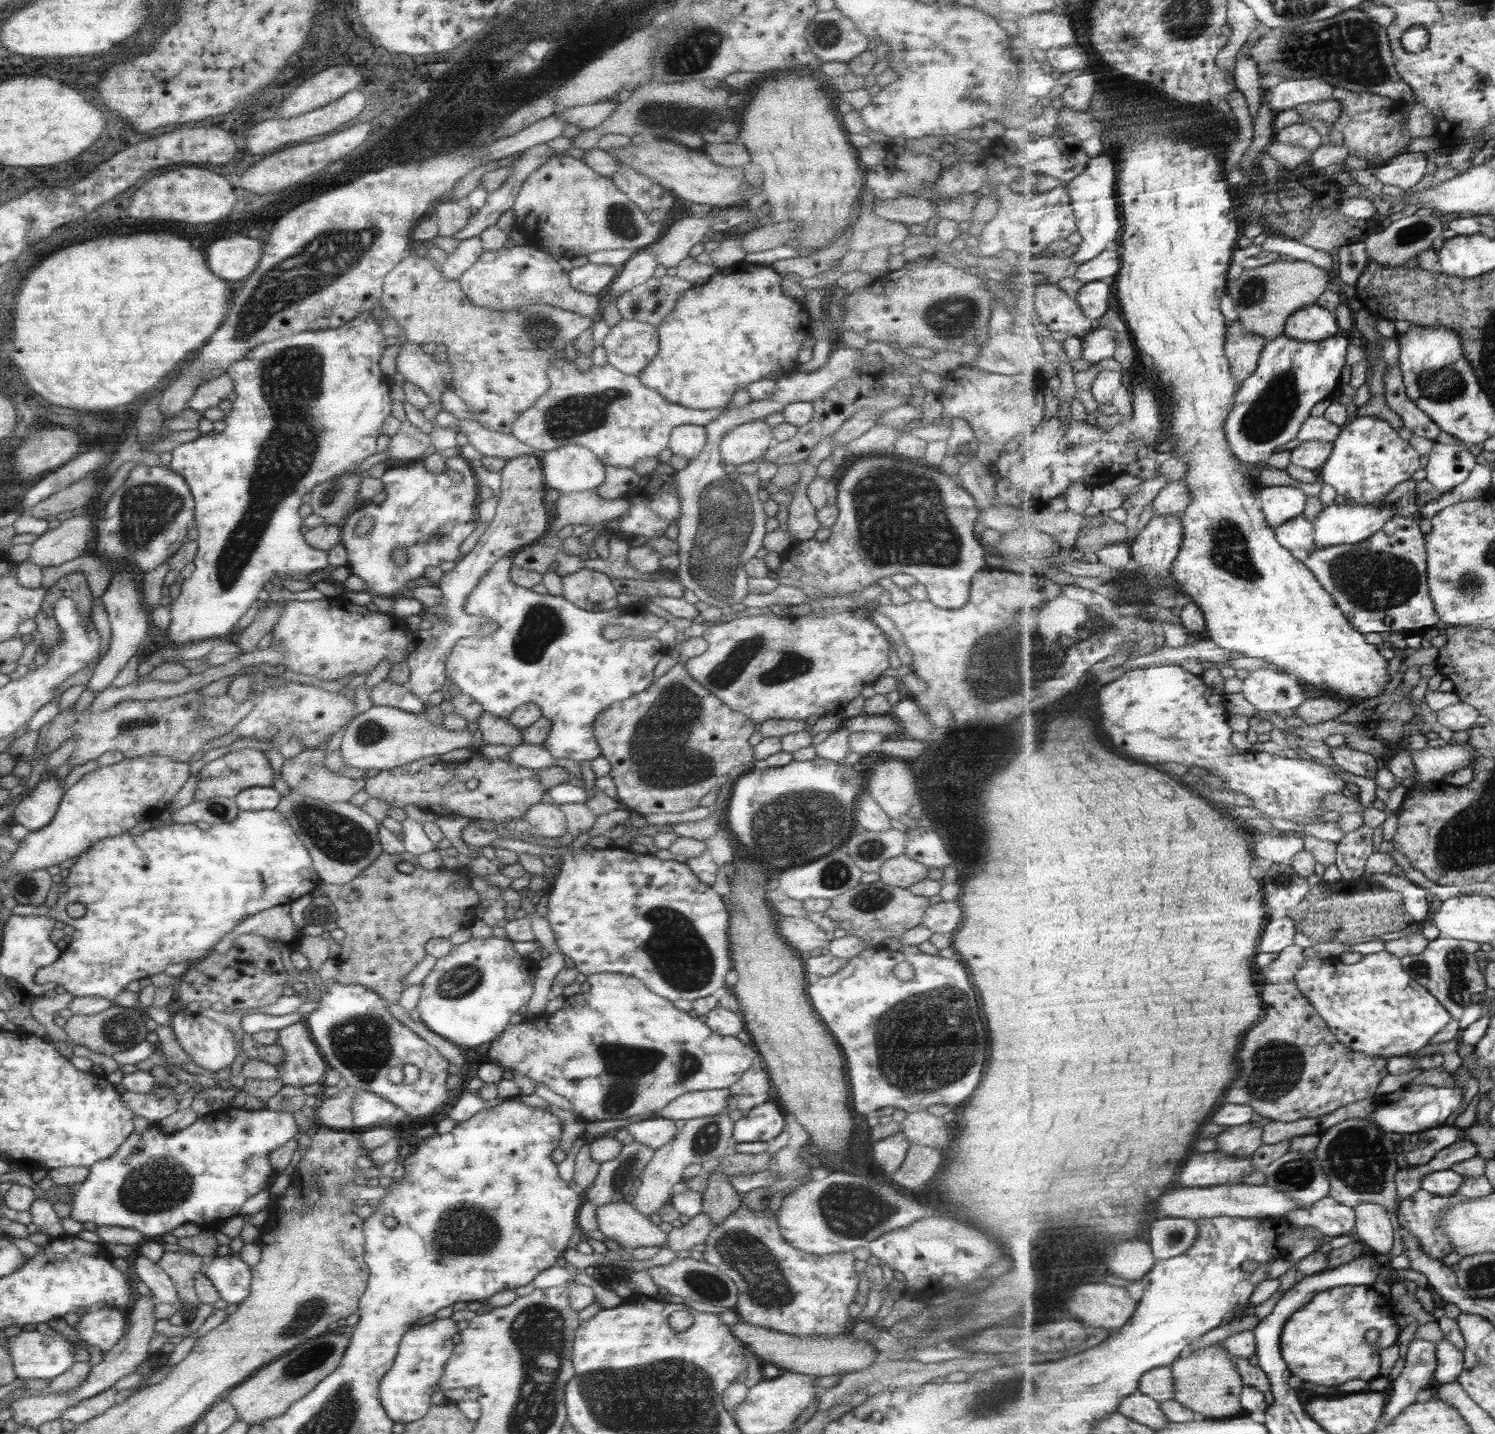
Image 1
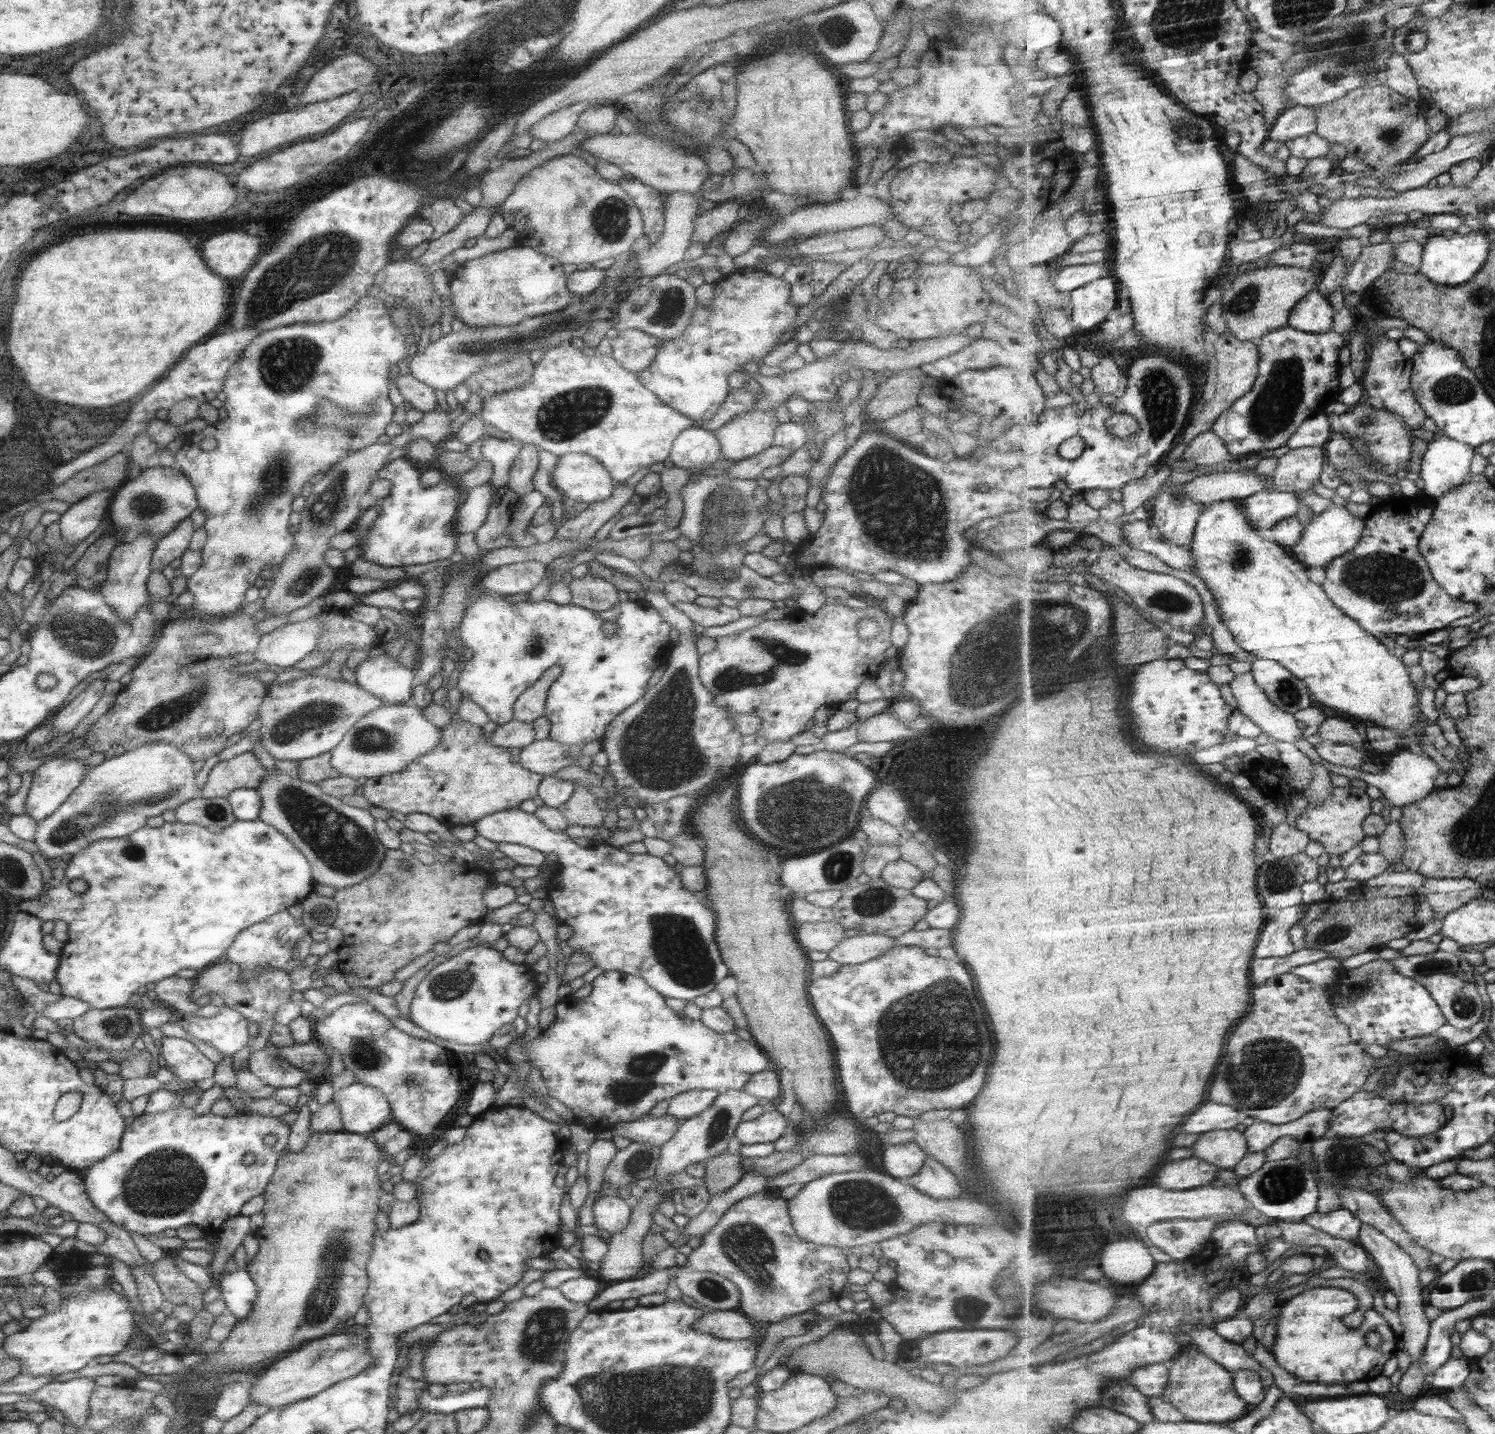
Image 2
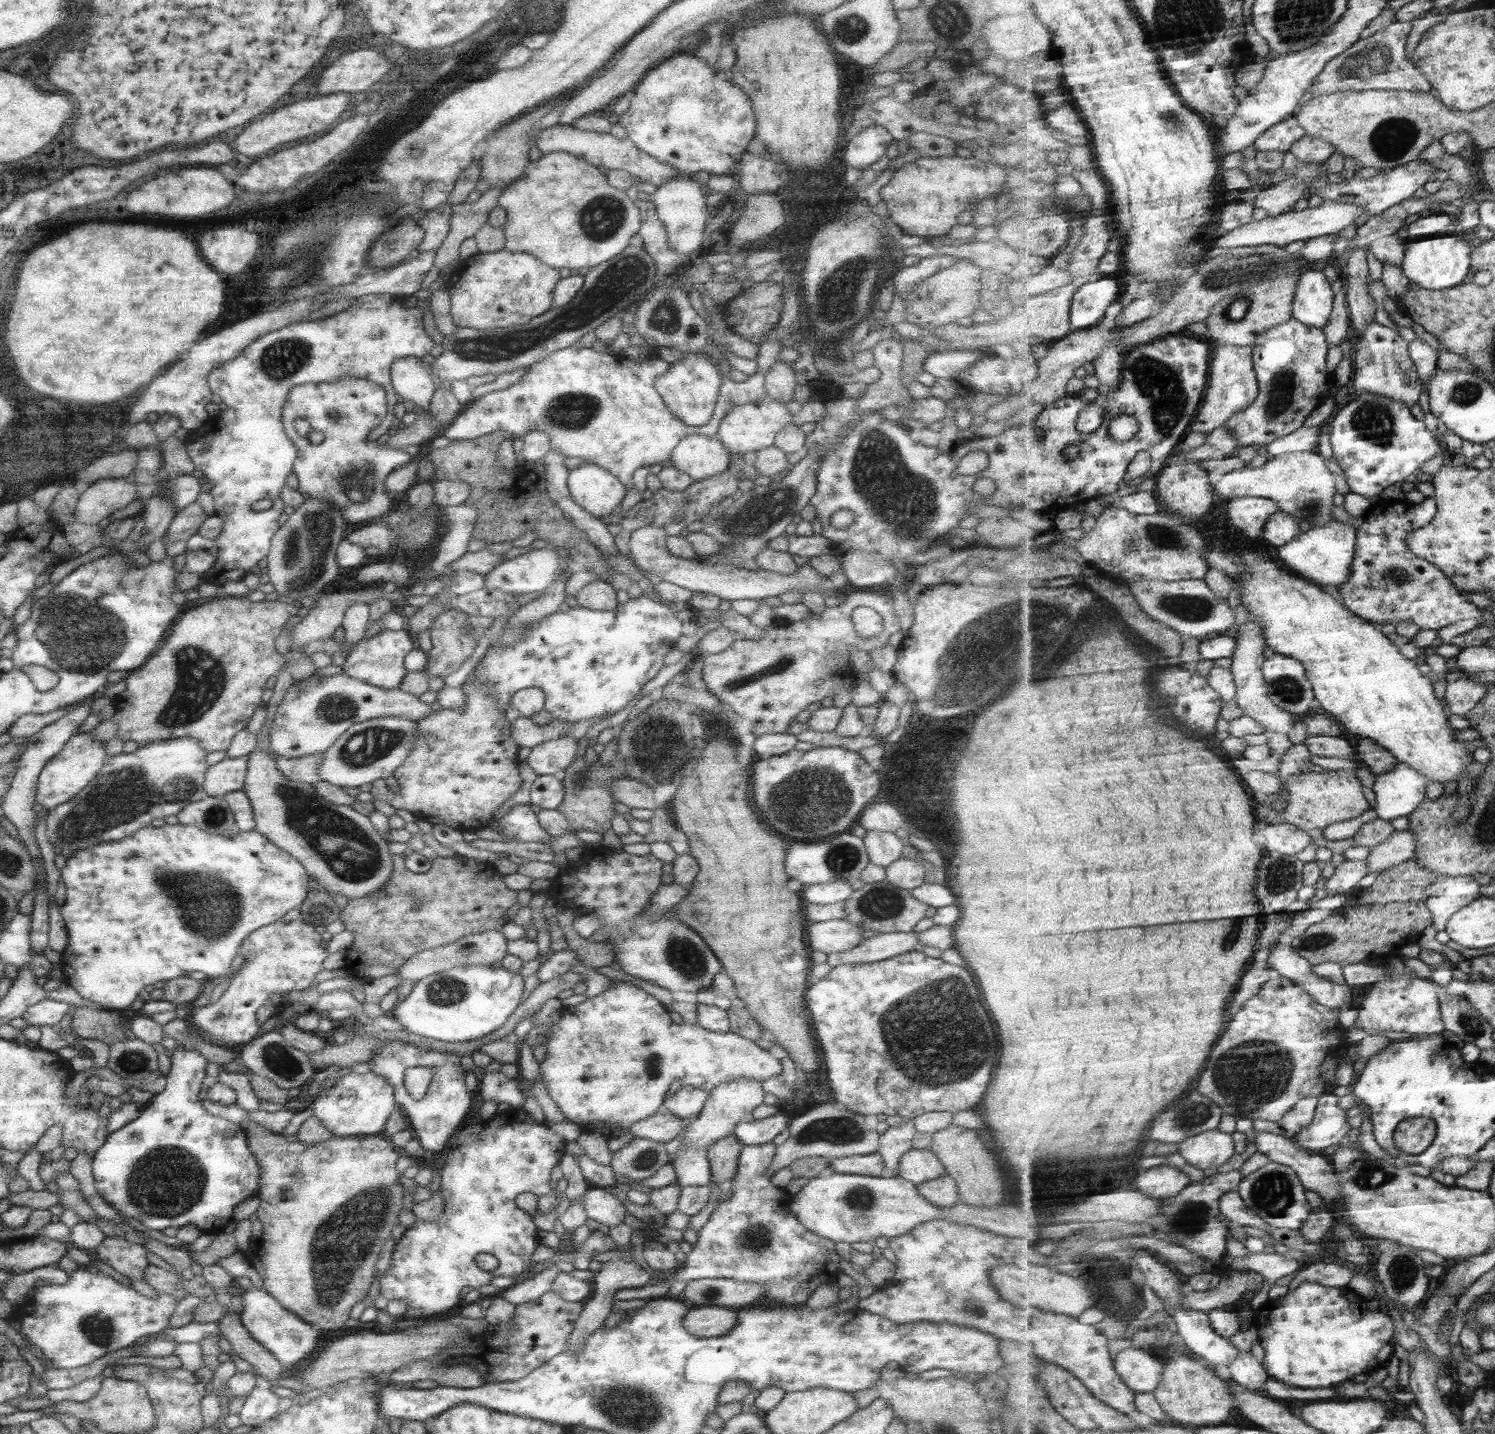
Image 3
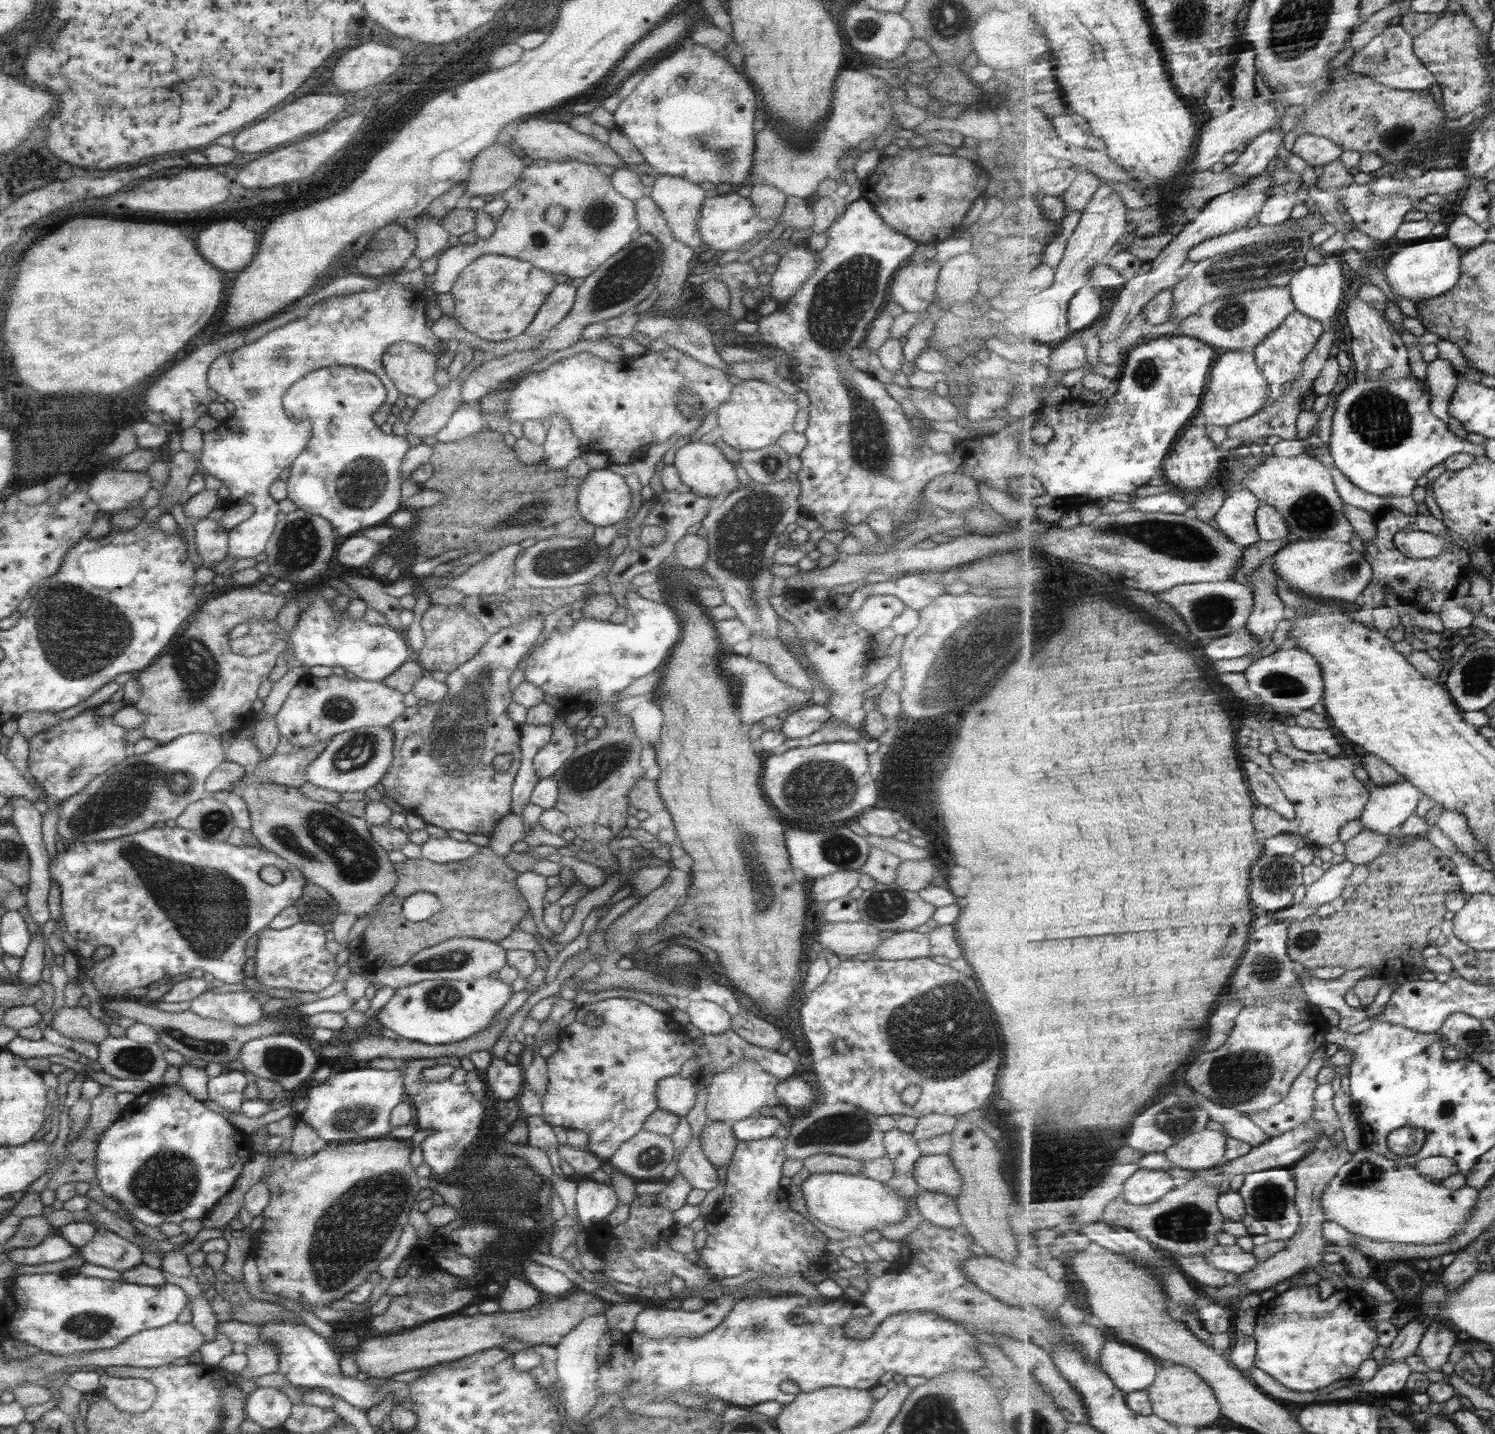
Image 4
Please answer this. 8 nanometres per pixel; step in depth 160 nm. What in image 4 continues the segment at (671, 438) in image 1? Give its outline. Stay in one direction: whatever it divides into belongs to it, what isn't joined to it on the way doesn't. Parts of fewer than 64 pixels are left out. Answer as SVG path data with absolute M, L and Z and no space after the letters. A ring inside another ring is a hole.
M691 440L674 453L671 463L681 484L685 484L698 497L711 497L735 490L738 482L734 466L714 444Z

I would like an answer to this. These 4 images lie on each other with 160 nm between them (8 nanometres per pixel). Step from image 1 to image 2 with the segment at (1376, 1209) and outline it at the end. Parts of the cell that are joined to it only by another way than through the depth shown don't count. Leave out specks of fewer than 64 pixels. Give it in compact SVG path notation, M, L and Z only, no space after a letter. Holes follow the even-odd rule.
M1362 1223L1360 1228L1359 1245L1361 1245L1367 1255L1375 1262L1378 1270L1383 1276L1383 1282L1386 1282L1389 1291L1395 1293L1399 1300L1398 1314L1401 1318L1401 1324L1404 1331L1401 1337L1404 1342L1403 1350L1411 1356L1412 1363L1422 1359L1425 1345L1430 1335L1430 1326L1432 1321L1425 1316L1425 1306L1427 1299L1423 1296L1421 1280L1419 1280L1420 1268L1416 1265L1414 1256L1407 1254L1401 1245L1395 1243L1387 1237L1376 1226L1369 1223Z

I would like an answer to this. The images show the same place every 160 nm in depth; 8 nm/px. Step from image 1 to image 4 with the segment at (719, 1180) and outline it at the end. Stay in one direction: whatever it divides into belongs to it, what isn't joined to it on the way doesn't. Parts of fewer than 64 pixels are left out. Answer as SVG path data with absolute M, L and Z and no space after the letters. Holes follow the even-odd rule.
M705 1122L699 1135L699 1146L715 1169L727 1167L731 1161L736 1139L728 1122Z

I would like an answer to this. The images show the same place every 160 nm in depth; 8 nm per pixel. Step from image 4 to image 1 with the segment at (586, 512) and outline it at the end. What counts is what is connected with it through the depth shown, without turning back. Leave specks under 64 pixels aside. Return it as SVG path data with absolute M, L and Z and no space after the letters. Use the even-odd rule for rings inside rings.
M565 444L555 450L542 452L538 457L542 470L545 488L552 488L560 495L584 490L594 490L601 484L604 477L604 464L588 448L581 448L575 444Z

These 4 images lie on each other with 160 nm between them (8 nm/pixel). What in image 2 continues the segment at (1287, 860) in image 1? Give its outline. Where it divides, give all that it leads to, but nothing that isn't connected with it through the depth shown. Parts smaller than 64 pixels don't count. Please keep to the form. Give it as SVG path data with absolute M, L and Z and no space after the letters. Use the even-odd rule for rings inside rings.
M1283 822L1273 828L1269 838L1269 849L1277 858L1293 858L1307 850L1307 844L1311 839L1309 834Z

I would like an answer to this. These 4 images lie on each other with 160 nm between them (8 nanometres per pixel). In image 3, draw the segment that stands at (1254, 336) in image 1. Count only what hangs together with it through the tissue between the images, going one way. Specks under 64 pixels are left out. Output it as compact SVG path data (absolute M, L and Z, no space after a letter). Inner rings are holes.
M1219 341L1215 343L1211 356L1209 388L1189 430L1194 433L1212 434L1226 425L1233 415L1249 408L1259 394L1260 384L1254 367L1254 347L1228 345Z

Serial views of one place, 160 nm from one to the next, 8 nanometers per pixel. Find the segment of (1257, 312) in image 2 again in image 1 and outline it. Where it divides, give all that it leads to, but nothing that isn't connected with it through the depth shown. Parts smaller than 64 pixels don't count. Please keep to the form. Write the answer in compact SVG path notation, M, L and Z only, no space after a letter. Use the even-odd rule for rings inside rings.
M1277 259L1259 268L1244 269L1241 276L1228 284L1228 296L1235 304L1238 319L1252 333L1259 333L1261 336L1275 340L1284 335L1286 322L1290 316L1310 304L1317 304L1319 297L1323 295L1329 287L1329 272L1327 269L1319 268L1319 265L1311 261L1300 261L1297 259L1281 260Z

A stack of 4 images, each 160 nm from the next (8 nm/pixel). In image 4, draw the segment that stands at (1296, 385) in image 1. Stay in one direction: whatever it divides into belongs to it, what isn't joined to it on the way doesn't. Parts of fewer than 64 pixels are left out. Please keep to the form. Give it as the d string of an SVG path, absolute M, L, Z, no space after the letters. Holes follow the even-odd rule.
M1296 310L1281 327L1274 330L1259 346L1256 346L1256 363L1270 384L1270 393L1264 408L1275 404L1282 396L1290 392L1294 378L1304 368L1304 360L1313 352L1319 338L1326 331L1326 327L1327 325L1323 322L1313 320L1300 310Z

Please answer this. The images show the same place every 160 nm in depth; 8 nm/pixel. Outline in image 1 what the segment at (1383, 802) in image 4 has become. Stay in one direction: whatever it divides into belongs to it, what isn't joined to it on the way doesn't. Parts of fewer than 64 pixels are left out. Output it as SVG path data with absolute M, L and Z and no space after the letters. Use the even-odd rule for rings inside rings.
M1468 741L1461 744L1449 743L1443 747L1411 750L1411 762L1415 769L1413 784L1443 781L1445 774L1470 767L1475 761L1476 748Z

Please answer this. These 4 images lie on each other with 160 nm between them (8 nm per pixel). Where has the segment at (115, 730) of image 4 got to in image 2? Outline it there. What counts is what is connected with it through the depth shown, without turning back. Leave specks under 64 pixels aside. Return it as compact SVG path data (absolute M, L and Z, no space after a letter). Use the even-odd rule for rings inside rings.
M51 759L33 770L23 812L35 822L49 816L83 780L87 766L84 762Z

